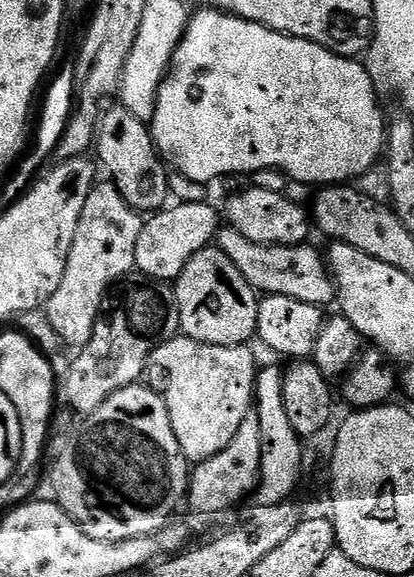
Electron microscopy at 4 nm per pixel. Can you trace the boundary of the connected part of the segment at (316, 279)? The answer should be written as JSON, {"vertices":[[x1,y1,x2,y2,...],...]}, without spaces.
{"vertices":[[226,225,217,234,216,246,228,257,240,273,263,296,283,295,292,297,296,301,311,303,325,308,326,303,333,304,336,299,334,277,330,274,327,260,311,245,301,247,269,247,263,243,250,243,244,233,240,233,232,226]]}

